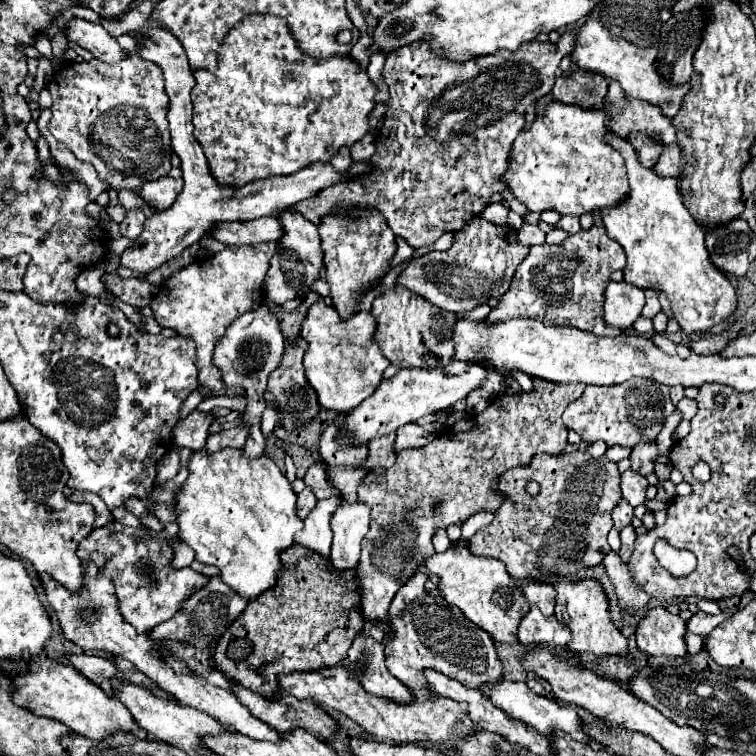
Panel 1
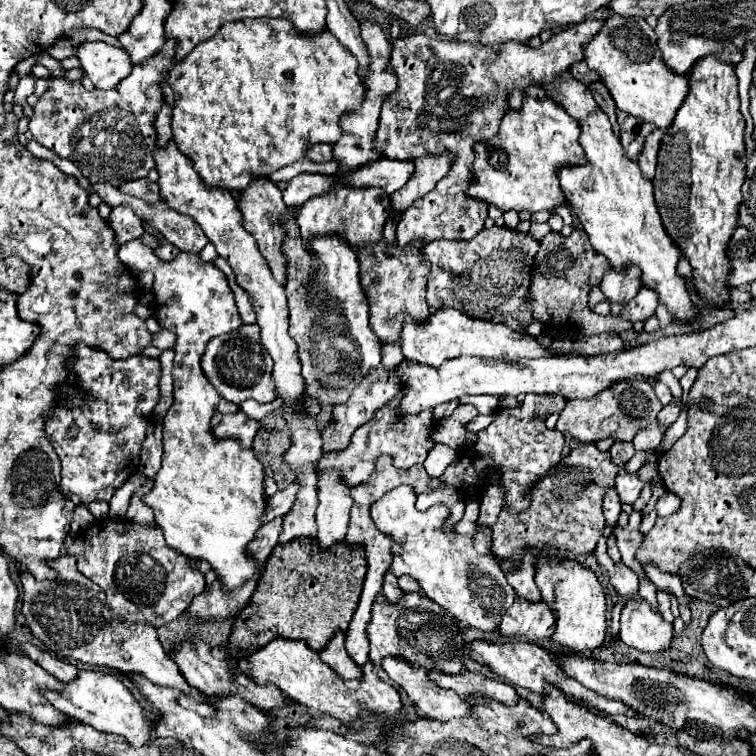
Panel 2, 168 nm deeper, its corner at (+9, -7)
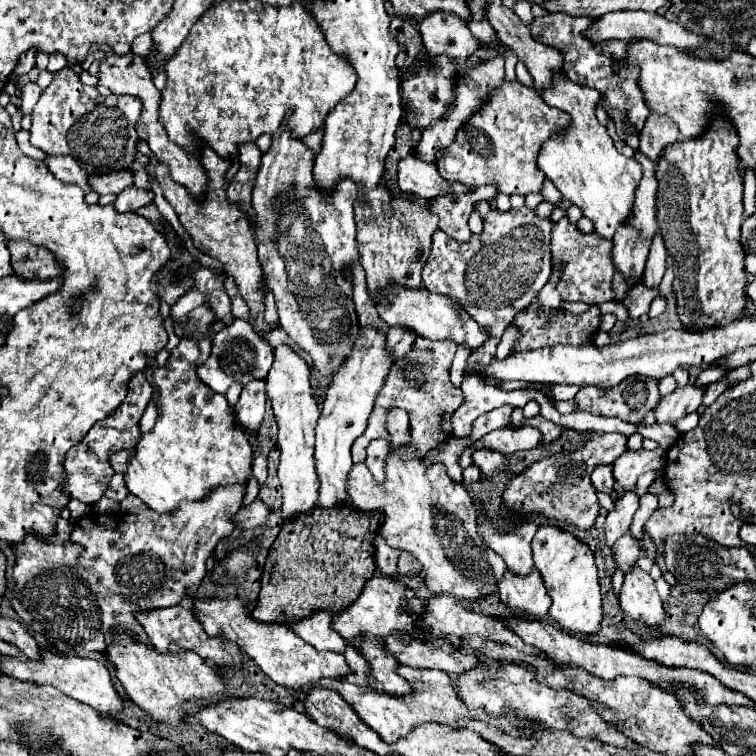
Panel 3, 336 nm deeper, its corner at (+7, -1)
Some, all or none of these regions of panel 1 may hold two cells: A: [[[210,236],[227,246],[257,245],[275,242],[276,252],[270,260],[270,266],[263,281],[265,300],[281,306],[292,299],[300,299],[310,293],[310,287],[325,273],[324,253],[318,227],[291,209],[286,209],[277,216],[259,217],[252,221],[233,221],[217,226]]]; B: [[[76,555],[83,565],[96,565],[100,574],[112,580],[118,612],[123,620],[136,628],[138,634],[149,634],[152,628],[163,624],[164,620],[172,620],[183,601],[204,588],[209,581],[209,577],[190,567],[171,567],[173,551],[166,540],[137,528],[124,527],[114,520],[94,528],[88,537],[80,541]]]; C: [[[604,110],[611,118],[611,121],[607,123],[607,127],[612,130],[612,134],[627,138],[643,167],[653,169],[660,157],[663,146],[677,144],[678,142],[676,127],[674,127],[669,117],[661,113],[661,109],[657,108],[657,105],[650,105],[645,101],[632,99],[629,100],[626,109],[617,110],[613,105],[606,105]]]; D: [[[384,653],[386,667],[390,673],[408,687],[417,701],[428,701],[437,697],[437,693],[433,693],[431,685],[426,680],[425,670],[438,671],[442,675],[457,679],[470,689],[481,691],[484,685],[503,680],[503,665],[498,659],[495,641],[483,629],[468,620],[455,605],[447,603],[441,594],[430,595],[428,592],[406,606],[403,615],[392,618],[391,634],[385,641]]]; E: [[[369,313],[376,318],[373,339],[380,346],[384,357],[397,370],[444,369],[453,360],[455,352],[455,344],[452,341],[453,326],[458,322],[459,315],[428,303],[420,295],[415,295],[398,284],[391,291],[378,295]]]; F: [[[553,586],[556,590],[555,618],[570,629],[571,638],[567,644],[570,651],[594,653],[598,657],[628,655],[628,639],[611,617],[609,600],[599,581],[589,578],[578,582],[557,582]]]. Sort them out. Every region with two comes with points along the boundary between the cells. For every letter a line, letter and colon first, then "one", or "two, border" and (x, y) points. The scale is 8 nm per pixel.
A: two, border (277, 216), (283, 227), (283, 234), (275, 242)
B: one
C: two, border (627, 137), (633, 131), (642, 132), (647, 136), (655, 137), (662, 146)
D: one
E: one
F: one

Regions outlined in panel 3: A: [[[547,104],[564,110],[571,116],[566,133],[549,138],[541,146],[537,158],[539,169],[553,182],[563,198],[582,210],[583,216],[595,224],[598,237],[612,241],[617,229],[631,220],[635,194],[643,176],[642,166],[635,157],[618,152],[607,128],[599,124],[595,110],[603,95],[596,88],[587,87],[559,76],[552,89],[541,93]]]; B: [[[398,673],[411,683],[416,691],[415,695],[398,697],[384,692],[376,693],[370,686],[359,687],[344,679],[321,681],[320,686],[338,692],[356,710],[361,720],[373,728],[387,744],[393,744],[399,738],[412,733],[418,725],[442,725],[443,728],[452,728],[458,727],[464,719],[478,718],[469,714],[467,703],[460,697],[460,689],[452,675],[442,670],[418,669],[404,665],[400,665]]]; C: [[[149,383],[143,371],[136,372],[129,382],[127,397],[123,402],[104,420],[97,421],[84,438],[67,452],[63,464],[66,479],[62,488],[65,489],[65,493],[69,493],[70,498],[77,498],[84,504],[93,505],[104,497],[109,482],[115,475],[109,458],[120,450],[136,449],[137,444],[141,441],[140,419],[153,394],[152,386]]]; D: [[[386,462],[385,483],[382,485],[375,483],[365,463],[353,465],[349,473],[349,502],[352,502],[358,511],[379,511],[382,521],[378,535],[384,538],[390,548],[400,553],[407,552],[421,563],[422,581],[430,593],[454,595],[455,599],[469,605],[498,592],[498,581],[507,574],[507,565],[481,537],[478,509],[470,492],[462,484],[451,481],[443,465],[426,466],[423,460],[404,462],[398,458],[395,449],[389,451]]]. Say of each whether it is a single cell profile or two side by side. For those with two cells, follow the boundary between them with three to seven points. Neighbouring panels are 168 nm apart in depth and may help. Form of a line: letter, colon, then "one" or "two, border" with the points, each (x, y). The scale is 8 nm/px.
A: one
B: one
C: one
D: one

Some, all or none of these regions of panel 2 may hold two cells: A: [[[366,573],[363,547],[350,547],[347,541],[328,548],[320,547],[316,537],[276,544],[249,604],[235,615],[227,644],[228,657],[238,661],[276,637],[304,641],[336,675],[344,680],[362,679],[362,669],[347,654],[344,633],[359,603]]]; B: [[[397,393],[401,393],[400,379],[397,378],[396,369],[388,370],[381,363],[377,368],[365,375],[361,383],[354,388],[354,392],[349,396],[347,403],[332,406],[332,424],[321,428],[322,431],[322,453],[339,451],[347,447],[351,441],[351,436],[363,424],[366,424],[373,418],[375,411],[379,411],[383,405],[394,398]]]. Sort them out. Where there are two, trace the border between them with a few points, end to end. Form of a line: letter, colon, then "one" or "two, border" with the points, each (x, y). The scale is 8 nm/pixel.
A: two, border (343, 633), (339, 630), (337, 631), (317, 652)
B: one

